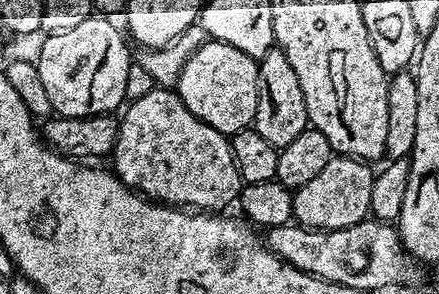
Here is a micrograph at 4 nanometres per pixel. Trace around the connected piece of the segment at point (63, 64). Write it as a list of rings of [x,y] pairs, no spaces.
[[[92,16],[69,32],[43,37],[36,65],[57,117],[91,118],[97,114],[114,114],[117,106],[121,107],[127,101],[132,46],[127,35],[122,35],[110,22],[113,21],[109,17]]]

